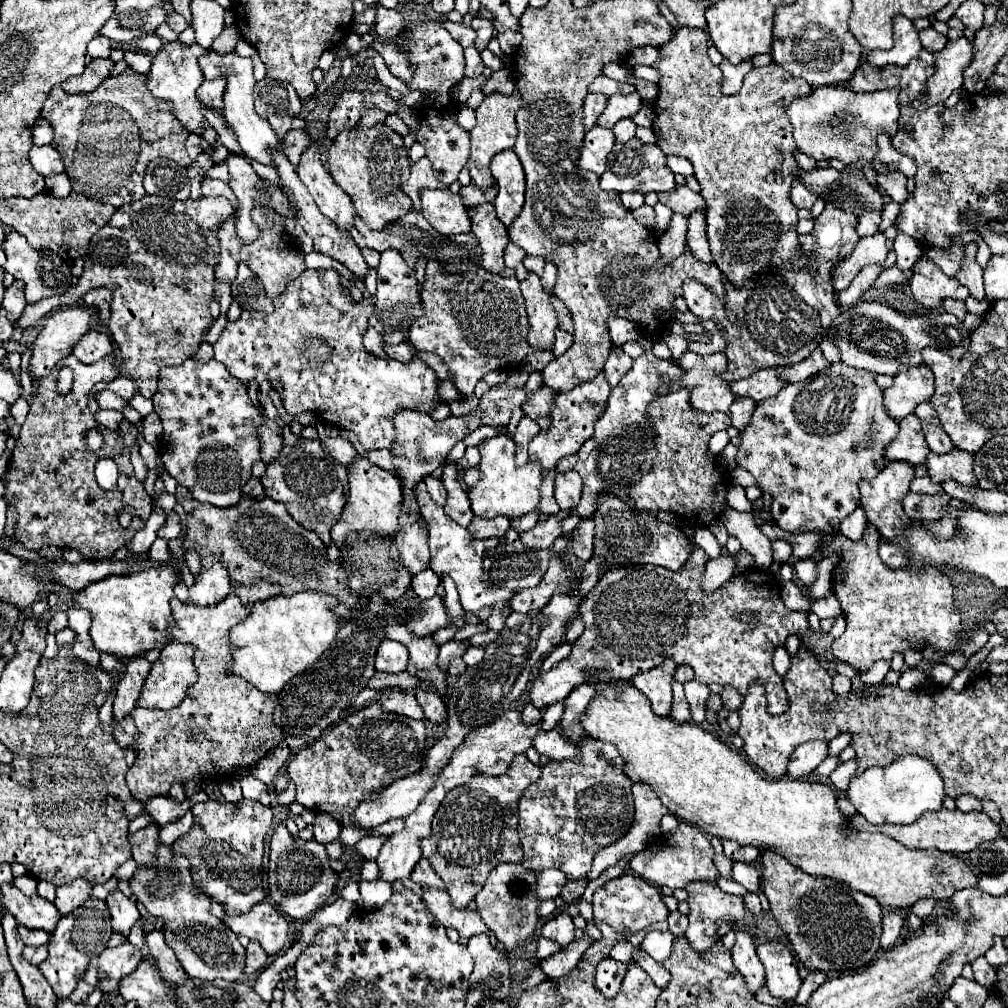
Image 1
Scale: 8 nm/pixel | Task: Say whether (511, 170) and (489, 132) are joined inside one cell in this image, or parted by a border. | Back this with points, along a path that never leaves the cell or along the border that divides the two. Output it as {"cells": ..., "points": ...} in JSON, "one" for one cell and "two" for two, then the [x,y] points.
{"cells":"two","points":[[495,187],[494,176],[492,176],[492,171],[490,170],[492,158],[495,158],[496,154],[499,154],[504,150],[513,149]]}

